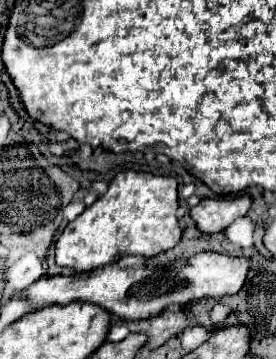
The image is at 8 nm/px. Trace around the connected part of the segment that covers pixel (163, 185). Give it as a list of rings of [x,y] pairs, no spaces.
[[[121,171],[109,185],[107,193],[71,221],[55,243],[55,261],[77,273],[109,265],[123,255],[157,257],[173,249],[181,239],[177,219],[177,181],[155,177],[151,173]]]

